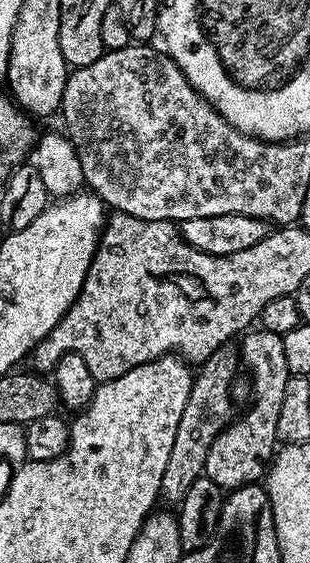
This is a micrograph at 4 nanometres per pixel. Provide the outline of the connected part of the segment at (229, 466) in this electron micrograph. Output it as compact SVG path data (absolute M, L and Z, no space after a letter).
M253 329L241 341L239 359L244 370L246 367L253 378L253 404L242 419L241 416L234 418L225 431L219 433L215 445L211 445L211 453L207 453L204 474L204 478L215 481L215 485L223 489L246 487L249 483L260 484L264 480L279 443L279 409L283 406L283 389L287 389L290 376L280 335Z

